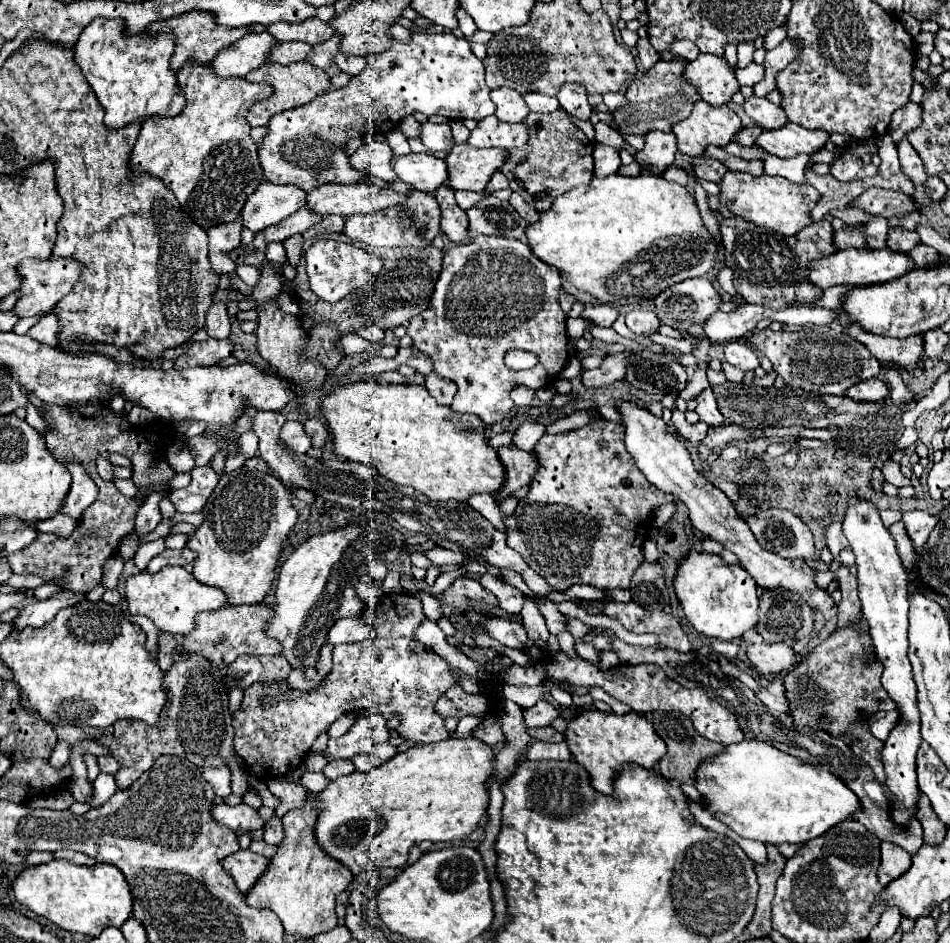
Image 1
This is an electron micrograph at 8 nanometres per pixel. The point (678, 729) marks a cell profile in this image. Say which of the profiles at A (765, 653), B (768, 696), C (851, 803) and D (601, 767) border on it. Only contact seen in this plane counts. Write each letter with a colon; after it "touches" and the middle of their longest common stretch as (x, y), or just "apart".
A: apart
B: apart
C: touches (700, 763)
D: touches (661, 739)

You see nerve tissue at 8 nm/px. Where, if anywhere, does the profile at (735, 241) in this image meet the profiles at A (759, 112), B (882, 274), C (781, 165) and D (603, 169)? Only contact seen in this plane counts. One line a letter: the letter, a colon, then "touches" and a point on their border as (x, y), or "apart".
A: apart
B: touches (808, 270)
C: apart
D: apart

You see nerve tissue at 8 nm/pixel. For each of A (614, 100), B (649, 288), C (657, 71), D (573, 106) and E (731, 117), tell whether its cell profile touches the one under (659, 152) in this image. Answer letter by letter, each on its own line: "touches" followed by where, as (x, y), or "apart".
A: apart
B: touches (651, 174)
C: touches (658, 130)
D: apart
E: touches (675, 139)

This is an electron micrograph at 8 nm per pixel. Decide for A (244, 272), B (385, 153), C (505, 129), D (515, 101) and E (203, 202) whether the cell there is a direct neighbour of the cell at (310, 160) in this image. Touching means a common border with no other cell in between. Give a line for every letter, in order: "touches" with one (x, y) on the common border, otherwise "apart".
A: apart
B: touches (355, 169)
C: touches (485, 117)
D: touches (493, 102)
E: touches (260, 164)

